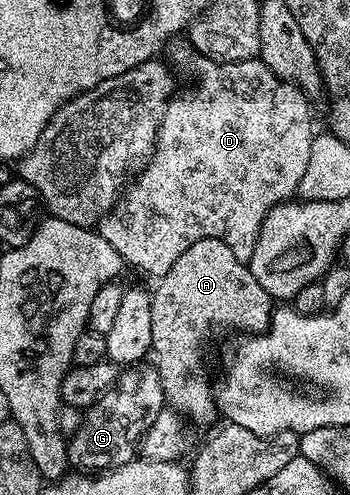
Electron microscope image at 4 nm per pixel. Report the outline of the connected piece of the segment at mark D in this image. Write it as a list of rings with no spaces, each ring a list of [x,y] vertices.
[[[189,42],[175,43],[171,44],[171,66],[181,67],[192,78],[192,88],[185,95],[177,94],[168,100],[152,158],[127,184],[122,206],[113,207],[98,224],[100,235],[118,249],[129,268],[137,267],[142,274],[153,277],[170,273],[170,265],[174,265],[194,241],[203,239],[217,239],[230,245],[234,257],[248,264],[268,210],[296,195],[314,138],[309,96],[295,83],[279,79],[261,59],[215,63],[199,55]]]

